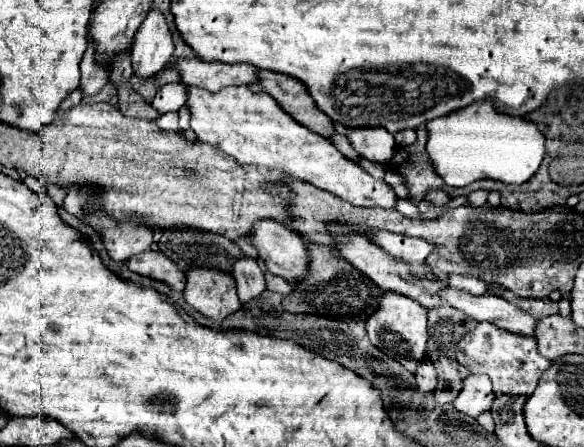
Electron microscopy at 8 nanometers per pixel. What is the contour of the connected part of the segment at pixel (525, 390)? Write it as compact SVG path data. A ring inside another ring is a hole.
M479 322L475 330L467 332L457 344L457 362L469 368L473 374L487 374L493 382L495 396L529 396L537 388L541 374L553 364L549 358L537 352L537 342L527 336L511 334L493 326L491 322Z

